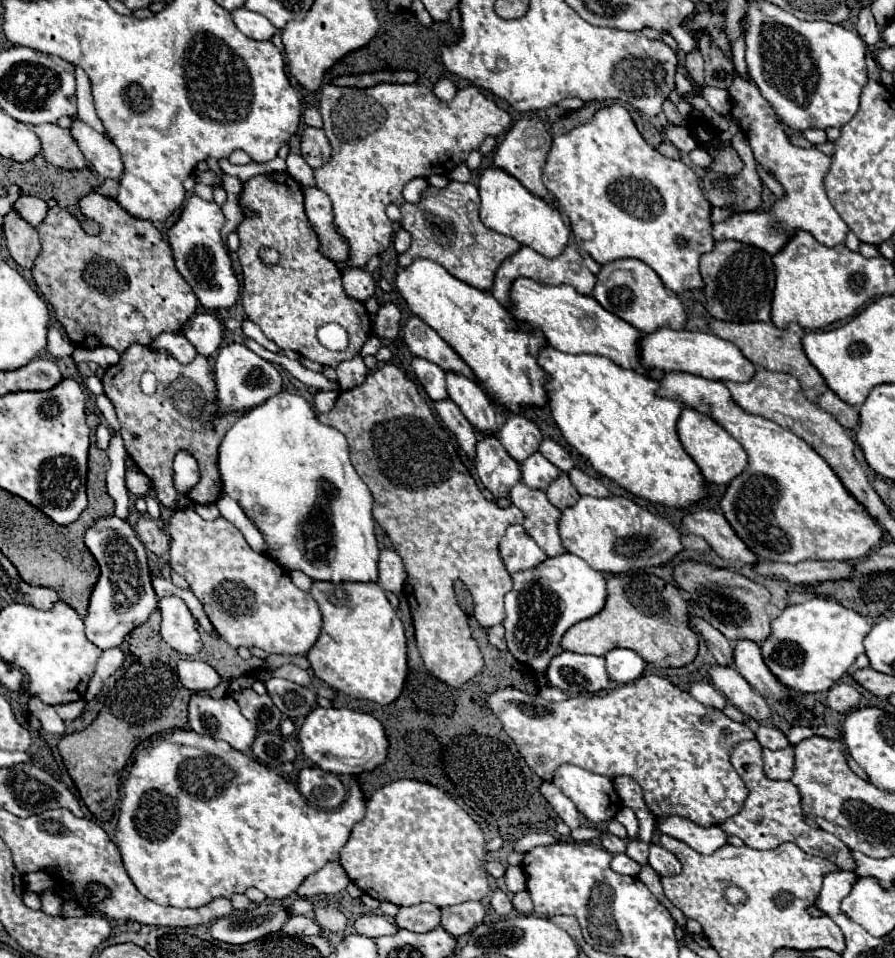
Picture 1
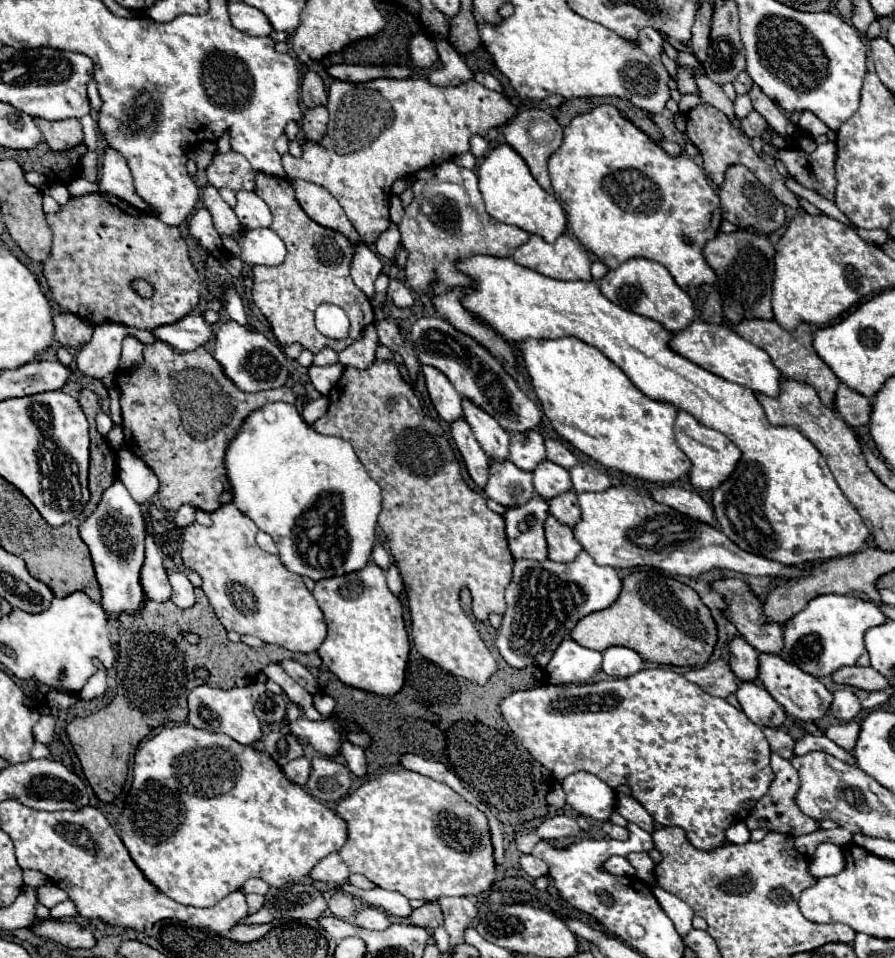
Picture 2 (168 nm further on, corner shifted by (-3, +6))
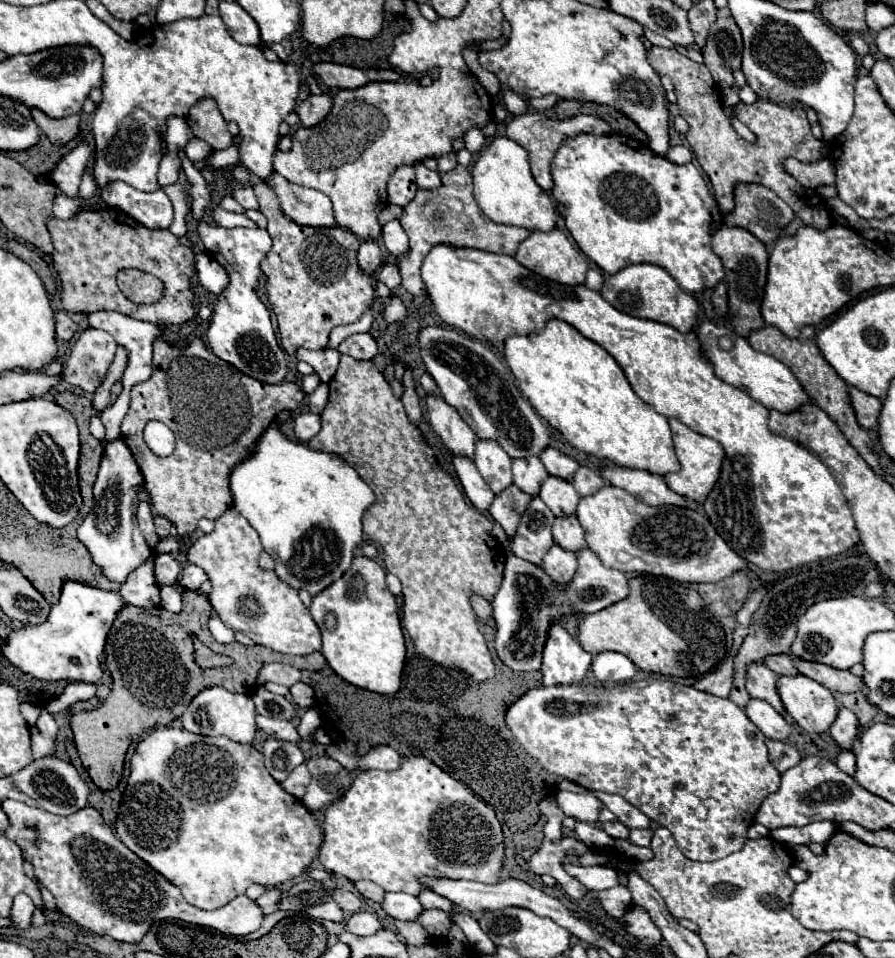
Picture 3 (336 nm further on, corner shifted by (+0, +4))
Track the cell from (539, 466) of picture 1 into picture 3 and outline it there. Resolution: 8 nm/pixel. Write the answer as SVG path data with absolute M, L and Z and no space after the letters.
M549 475L543 481L539 489L539 497L555 515L573 515L579 503L579 495L575 487L569 481L563 481L561 477L555 475Z

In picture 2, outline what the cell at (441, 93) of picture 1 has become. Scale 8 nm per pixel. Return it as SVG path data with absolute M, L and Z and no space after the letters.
M446 39L436 41L436 47L440 53L442 67L434 69L430 73L428 81L432 85L458 85L458 83L464 83L474 77L472 71L468 69L468 65L464 63L464 59L454 51L454 47Z

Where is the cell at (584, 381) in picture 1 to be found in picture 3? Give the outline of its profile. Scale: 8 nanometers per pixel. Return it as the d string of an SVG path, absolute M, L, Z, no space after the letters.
M553 319L537 335L507 337L505 359L511 373L519 381L521 393L529 399L535 411L567 439L569 445L597 459L611 461L613 465L627 467L627 469L643 469L661 477L681 469L671 441L669 419L657 413L655 409L651 409L647 403L643 403L631 389L625 373L615 363L615 359L597 343L585 339L569 323Z

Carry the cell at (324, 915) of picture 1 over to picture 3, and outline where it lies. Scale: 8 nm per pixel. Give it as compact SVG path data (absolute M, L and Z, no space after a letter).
M335 889L333 891L333 897L335 897L335 903L347 913L347 915L353 915L357 911L361 911L361 897L353 891L347 891L347 889Z

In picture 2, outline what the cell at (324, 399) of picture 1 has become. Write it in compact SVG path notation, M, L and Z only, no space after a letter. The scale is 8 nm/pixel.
M318 397L314 401L310 401L304 411L302 411L302 417L308 425L314 425L314 421L318 421L324 413L326 413L326 407L328 407L328 399L326 397Z

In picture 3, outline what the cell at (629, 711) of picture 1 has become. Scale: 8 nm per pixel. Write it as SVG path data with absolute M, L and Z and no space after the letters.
M643 679L643 681L627 681L619 685L609 687L595 687L595 685L555 685L555 687L539 687L527 691L523 697L519 697L505 713L505 723L507 727L515 733L515 739L521 743L521 747L533 755L549 773L555 773L559 777L565 777L573 783L579 783L587 789L595 791L605 791L605 793L619 793L623 799L627 799L631 805L641 809L651 821L659 823L661 827L667 827L679 849L693 861L715 861L721 857L727 857L735 851L739 851L747 837L747 827L751 825L751 817L757 813L759 805L767 799L767 795L775 793L779 789L781 775L779 771L771 765L767 745L765 745L765 735L747 719L743 709L739 709L733 701L715 697L711 693L697 691L695 687L687 687L675 681L665 681L665 679Z

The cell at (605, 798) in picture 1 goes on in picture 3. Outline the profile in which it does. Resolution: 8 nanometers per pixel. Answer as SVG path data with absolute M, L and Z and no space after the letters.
M569 791L557 793L557 803L565 815L577 821L589 821L589 823L595 823L599 817L599 811L603 809L603 803L595 795L579 795Z

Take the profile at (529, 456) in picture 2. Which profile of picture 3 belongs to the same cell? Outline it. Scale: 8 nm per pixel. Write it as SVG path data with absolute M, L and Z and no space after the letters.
M539 457L513 459L513 481L521 491L525 491L529 495L539 493L539 485L547 475L549 473L545 471Z

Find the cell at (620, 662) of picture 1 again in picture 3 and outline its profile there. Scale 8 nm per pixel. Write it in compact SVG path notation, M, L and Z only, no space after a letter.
M603 651L603 653L597 653L593 657L591 671L593 671L593 675L599 681L617 681L617 683L623 683L623 681L631 681L633 679L637 667L623 653Z

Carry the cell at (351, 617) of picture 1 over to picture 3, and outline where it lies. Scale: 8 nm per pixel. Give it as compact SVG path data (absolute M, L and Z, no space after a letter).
M355 557L351 569L339 581L313 597L309 609L323 635L321 653L341 679L381 695L399 691L406 646L395 595L385 585L385 569L381 565L367 557Z

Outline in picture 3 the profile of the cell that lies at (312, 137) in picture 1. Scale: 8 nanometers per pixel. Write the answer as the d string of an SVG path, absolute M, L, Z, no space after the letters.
M311 95L297 105L297 115L303 127L315 127L323 117L331 111L331 97L329 95Z

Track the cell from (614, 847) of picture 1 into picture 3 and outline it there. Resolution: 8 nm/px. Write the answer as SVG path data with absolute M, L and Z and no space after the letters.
M619 821L603 823L601 827L603 827L603 831L605 831L607 835L611 835L611 837L615 837L615 839L627 839L627 837L629 837L629 827L625 827L625 825L619 823Z

